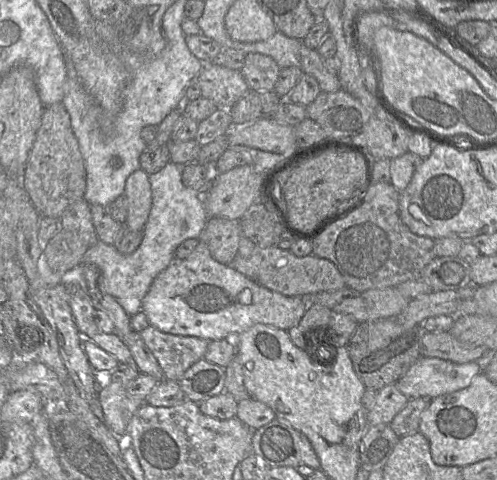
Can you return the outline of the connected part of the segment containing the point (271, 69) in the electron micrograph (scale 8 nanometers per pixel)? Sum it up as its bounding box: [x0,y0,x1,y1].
[240,53,280,91]

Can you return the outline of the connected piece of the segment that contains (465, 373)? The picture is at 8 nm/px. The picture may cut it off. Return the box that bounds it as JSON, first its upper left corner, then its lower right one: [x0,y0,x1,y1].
[396,357,480,399]

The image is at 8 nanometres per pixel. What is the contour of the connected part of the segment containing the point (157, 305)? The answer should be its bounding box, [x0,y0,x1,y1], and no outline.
[142,241,307,341]

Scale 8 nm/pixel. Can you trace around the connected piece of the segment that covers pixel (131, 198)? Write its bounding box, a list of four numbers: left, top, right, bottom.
[124,168,152,231]

